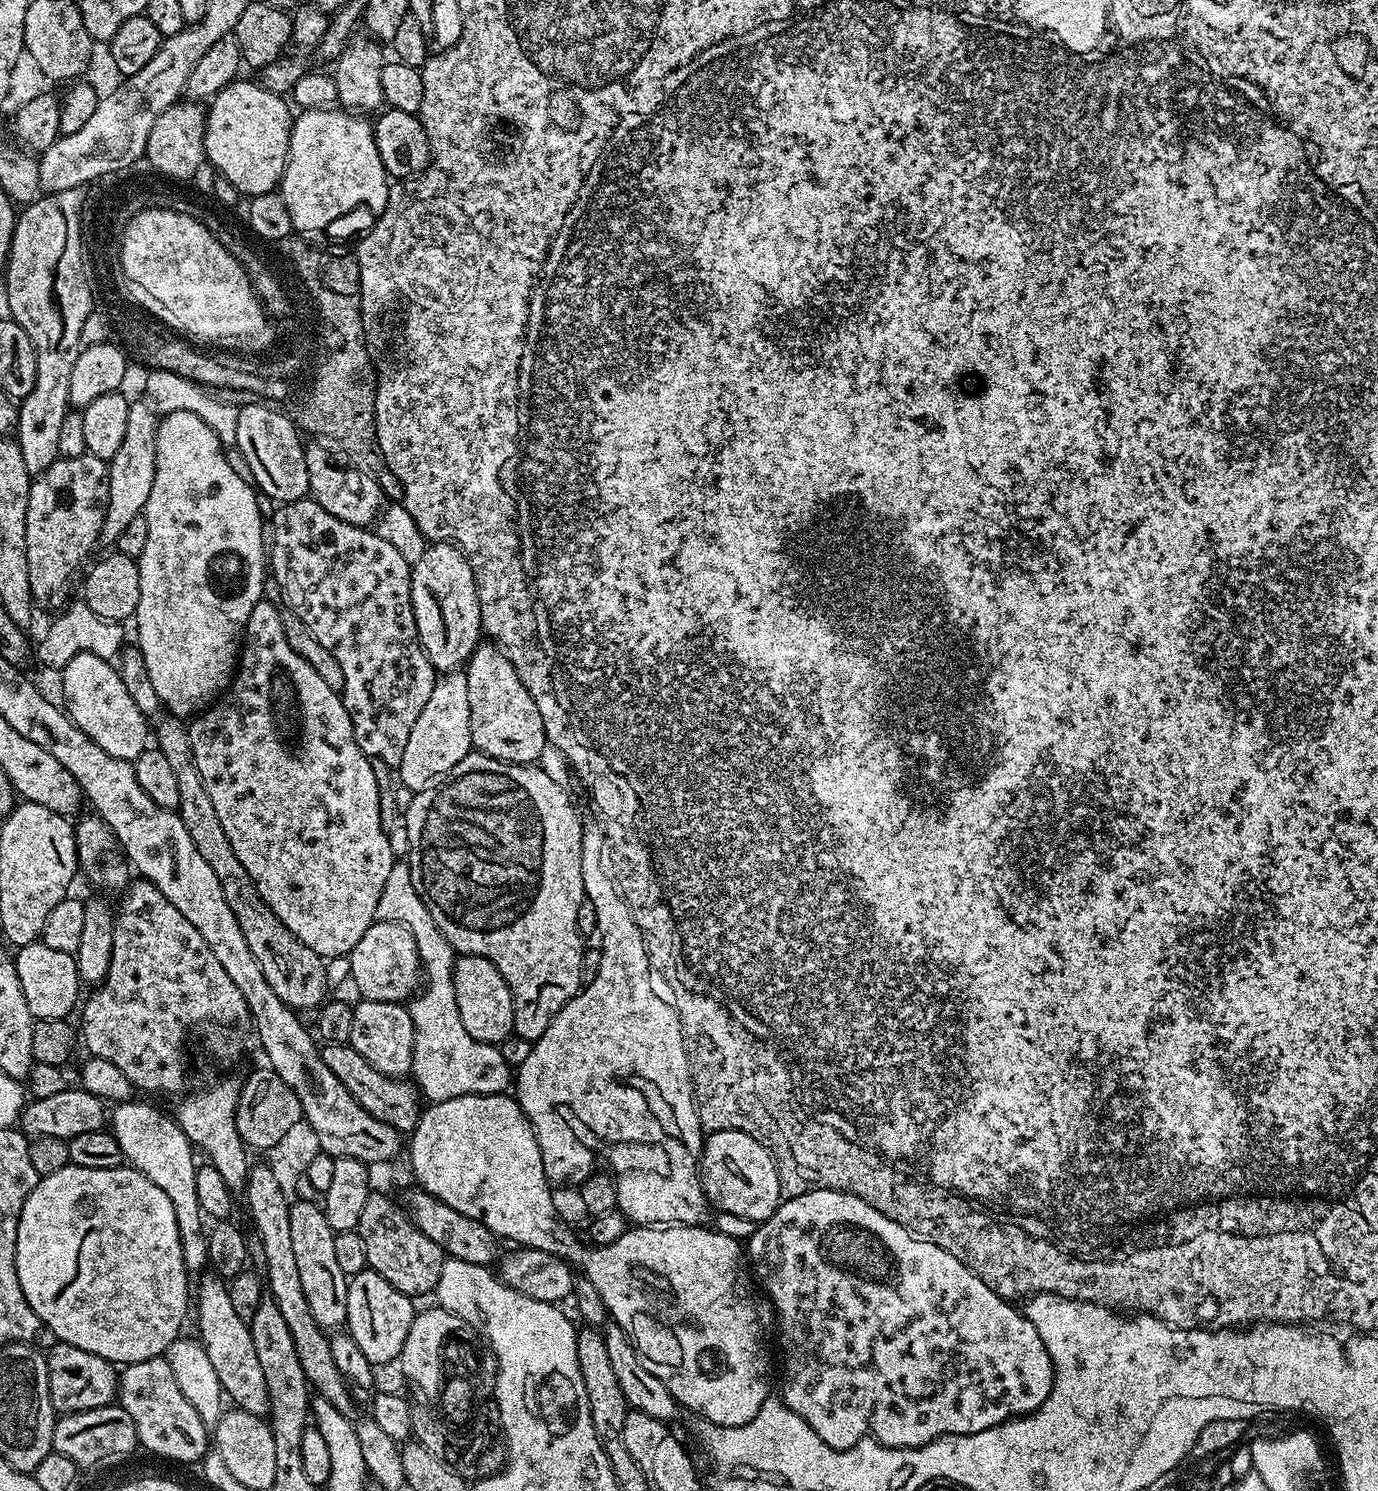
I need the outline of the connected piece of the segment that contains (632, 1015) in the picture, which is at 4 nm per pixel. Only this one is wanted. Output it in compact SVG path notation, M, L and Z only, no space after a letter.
M590 822L584 824L582 834L582 886L586 899L597 908L597 928L601 938L598 949L601 952L601 965L598 969L598 978L589 985L581 987L564 1009L557 1014L546 1026L546 1034L538 1038L531 1045L528 1057L520 1064L520 1069L514 1072L514 1098L520 1103L520 1109L526 1114L526 1118L532 1123L532 1129L536 1135L536 1141L542 1154L542 1166L546 1170L546 1178L549 1184L559 1186L567 1180L573 1180L576 1186L583 1184L586 1175L584 1169L584 1156L580 1151L584 1144L604 1144L604 1156L608 1159L607 1167L616 1181L616 1206L633 1225L636 1226L671 1226L674 1224L687 1224L689 1226L700 1226L710 1213L708 1196L704 1193L704 1187L700 1181L700 1150L704 1146L705 1133L700 1126L700 1115L696 1112L696 1097L692 1090L692 1070L688 1059L688 1049L684 1043L682 1021L675 1007L668 1004L652 989L652 980L648 977L650 965L648 963L648 948L644 945L644 934L636 925L636 918L632 909L628 907L627 899L616 887L616 881L609 869L606 867L606 841L603 827L599 823Z

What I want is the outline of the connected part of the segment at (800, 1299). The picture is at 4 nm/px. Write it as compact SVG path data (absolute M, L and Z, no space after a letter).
M819 1188L818 1190L810 1190L806 1194L798 1194L781 1199L780 1204L774 1210L774 1214L770 1214L770 1218L755 1225L751 1236L746 1240L746 1256L752 1259L752 1268L756 1271L756 1276L760 1279L762 1287L768 1291L768 1296L772 1299L772 1304L776 1307L776 1320L784 1327L784 1365L778 1368L778 1392L780 1388L779 1399L787 1406L788 1409L794 1410L794 1414L798 1414L810 1426L810 1430L814 1430L814 1434L818 1434L818 1438L822 1438L822 1442L826 1442L826 1446L830 1446L834 1450L846 1450L852 1448L860 1440L871 1437L878 1441L879 1444L885 1444L888 1448L920 1448L923 1444L928 1444L932 1440L937 1440L939 1436L961 1436L962 1434L978 1434L982 1430L990 1430L994 1426L998 1426L1003 1420L1010 1420L1014 1416L1027 1416L1028 1413L1040 1409L1046 1402L1046 1398L1052 1389L1052 1359L1046 1350L1046 1346L1042 1342L1042 1338L1038 1334L1038 1330L1034 1330L1034 1326L1026 1317L1023 1311L1015 1303L1009 1302L1004 1297L996 1293L995 1288L986 1286L986 1282L982 1282L982 1278L978 1278L978 1274L971 1272L968 1267L958 1258L954 1258L954 1254L950 1254L946 1250L942 1250L942 1246L938 1246L929 1240L921 1240L919 1236L913 1236L912 1233L905 1230L898 1222L894 1222L890 1218L886 1218L878 1210L874 1210L874 1206L870 1206L861 1196L855 1196L849 1192L839 1192L838 1190L826 1190Z

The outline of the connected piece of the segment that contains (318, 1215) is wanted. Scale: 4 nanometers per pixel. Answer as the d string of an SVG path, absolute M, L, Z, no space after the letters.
M300 1200L289 1203L290 1212L290 1239L294 1246L294 1255L298 1261L298 1275L302 1278L302 1290L306 1294L306 1302L310 1304L310 1314L314 1316L314 1322L323 1330L340 1330L347 1325L346 1298L348 1297L349 1277L342 1274L342 1270L336 1261L334 1251L334 1238L330 1222L326 1222L326 1214L319 1203L312 1200Z

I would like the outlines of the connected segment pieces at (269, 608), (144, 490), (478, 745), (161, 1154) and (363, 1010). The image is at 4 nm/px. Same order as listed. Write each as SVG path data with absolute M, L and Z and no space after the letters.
M262 598L250 610L250 618L242 633L242 651L238 657L238 667L230 687L209 707L199 713L188 724L190 746L194 750L194 762L198 766L198 774L202 778L202 786L206 786L206 794L210 794L210 802L214 802L214 810L218 814L218 822L222 822L222 830L226 830L226 838L230 838L230 846L234 846L234 854L238 854L238 862L246 866L246 874L254 882L258 894L274 910L274 914L314 954L325 958L348 956L354 946L366 934L366 930L376 920L378 898L382 898L382 886L386 886L386 877L390 874L394 863L392 844L384 833L384 824L380 821L380 784L376 781L373 761L358 746L354 738L354 730L350 722L350 714L346 710L341 693L330 690L322 678L294 650L290 650L290 642L286 642L286 630L282 630L280 608L272 605L268 598Z
M133 399L126 414L126 435L123 436L114 458L108 466L108 505L102 522L100 540L115 545L118 534L134 518L142 515L146 502L150 502L150 489L154 487L154 458L156 457L157 413L143 399Z
M481 642L472 651L464 677L466 691L470 693L470 734L473 749L495 760L505 760L511 764L535 765L539 761L536 759L543 754L544 748L546 749L542 714L538 714L538 706L534 706L534 698L530 698L530 690L526 690L522 678L518 678L510 658L506 658L495 644Z
M133 1098L115 1105L110 1112L110 1131L124 1152L125 1161L136 1168L158 1190L170 1198L170 1206L174 1206L174 1218L178 1218L178 1238L182 1242L182 1258L189 1273L200 1274L209 1267L208 1234L206 1217L198 1206L198 1193L194 1186L194 1178L198 1160L192 1157L194 1146L182 1134L175 1119L164 1112L159 1112L152 1104L139 1104L139 1099Z
M361 999L353 1007L354 1023L350 1025L348 1043L374 1070L393 1078L404 1078L412 1071L414 1058L414 1022L403 1003L374 1002Z

